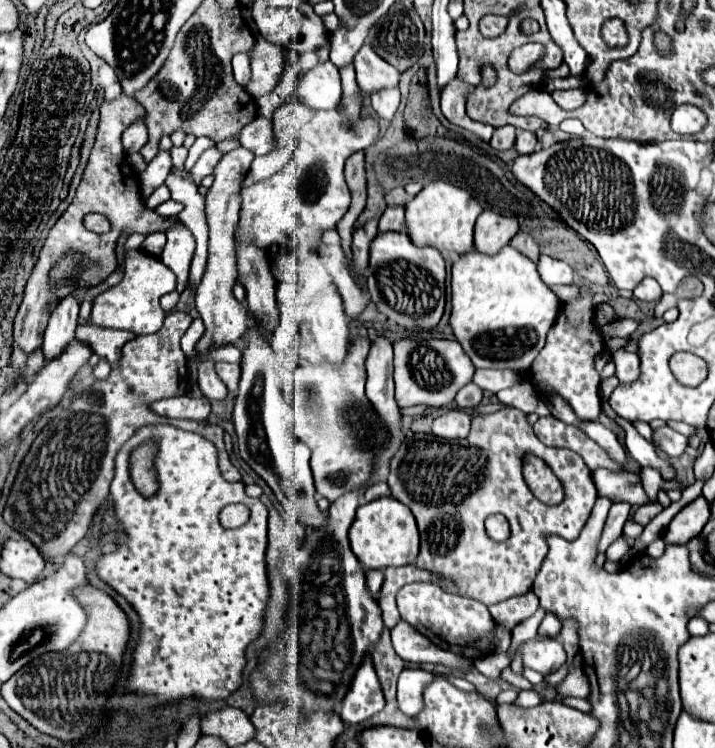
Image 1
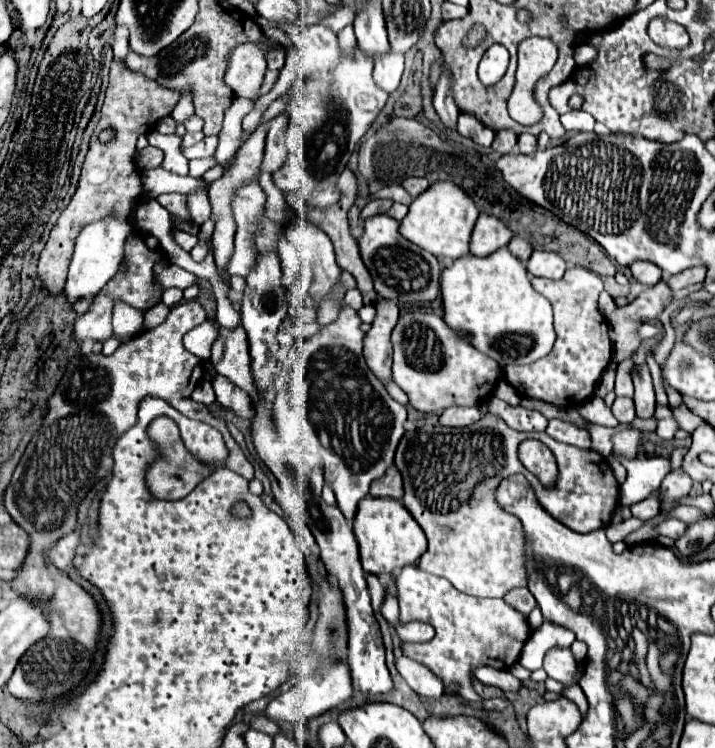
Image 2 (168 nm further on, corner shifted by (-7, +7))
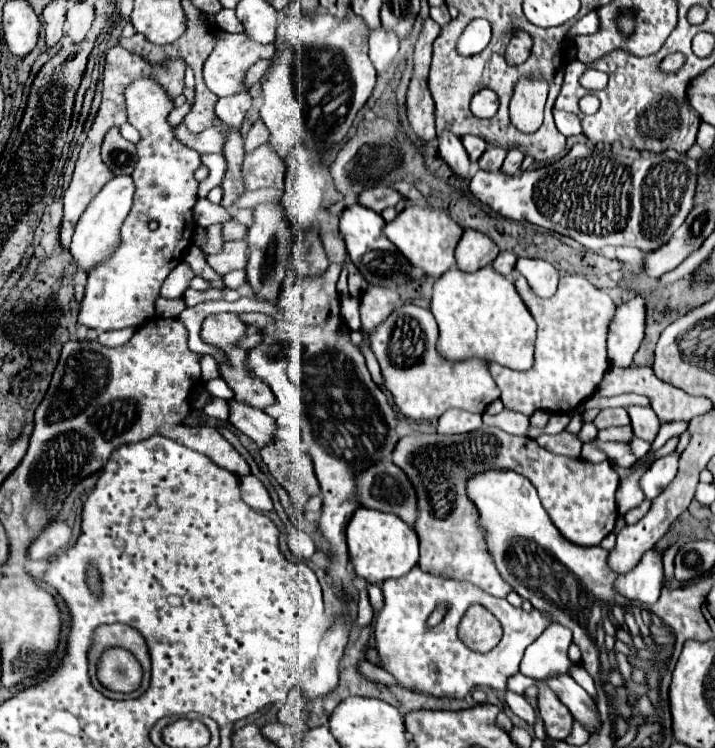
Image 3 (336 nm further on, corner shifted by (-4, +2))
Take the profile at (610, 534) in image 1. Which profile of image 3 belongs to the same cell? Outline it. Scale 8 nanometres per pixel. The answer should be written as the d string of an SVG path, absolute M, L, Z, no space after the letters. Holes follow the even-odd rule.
M673 451L665 457L659 457L641 477L641 489L649 501L653 501L677 475L679 453Z

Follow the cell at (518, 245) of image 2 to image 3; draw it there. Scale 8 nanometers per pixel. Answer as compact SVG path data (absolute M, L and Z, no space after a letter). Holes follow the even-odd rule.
M503 251L503 253L499 253L497 259L493 261L493 267L495 267L495 271L499 271L501 275L509 277L509 275L513 273L513 269L515 269L515 261L517 261L517 257L515 257L513 253Z

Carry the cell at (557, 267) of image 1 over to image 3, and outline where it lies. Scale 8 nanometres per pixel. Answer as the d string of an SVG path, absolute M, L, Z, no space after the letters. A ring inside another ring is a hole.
M521 257L521 259L517 259L515 269L517 269L517 273L521 273L527 279L531 291L535 295L539 295L541 299L555 295L559 273L551 263L547 263L543 259Z

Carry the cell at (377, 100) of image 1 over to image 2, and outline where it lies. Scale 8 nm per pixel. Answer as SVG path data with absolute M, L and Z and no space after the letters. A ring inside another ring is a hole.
M390 52L374 60L374 82L388 94L392 94L400 86L400 78L404 72L404 56Z

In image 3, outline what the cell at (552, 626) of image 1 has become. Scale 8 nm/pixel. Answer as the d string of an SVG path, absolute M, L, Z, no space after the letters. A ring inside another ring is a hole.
M551 623L541 637L531 643L521 661L521 673L531 679L549 679L569 673L573 663L567 657L571 645L571 631L559 623Z

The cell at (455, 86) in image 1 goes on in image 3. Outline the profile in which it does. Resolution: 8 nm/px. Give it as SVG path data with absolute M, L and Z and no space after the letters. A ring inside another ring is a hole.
M467 135L467 137L463 137L463 147L467 149L471 163L477 163L477 159L479 159L479 157L483 155L483 151L487 149L487 143L485 143L483 139L479 139L479 137Z

